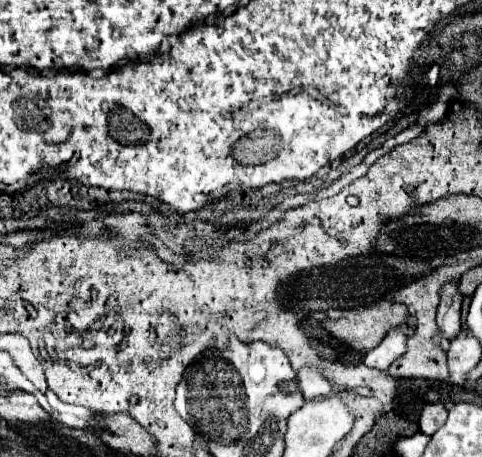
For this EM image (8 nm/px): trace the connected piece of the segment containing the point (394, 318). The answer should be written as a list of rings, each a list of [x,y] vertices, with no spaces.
[[[382,299],[358,309],[346,309],[338,319],[326,317],[322,325],[352,349],[370,351],[380,343],[380,339],[384,339],[388,329],[406,323],[406,317],[406,305]]]

